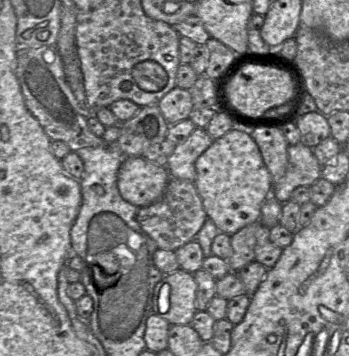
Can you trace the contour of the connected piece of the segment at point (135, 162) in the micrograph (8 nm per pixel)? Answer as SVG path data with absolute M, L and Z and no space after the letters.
M125 157L118 171L117 185L121 197L143 208L157 202L171 177L166 166L154 164L144 157Z

